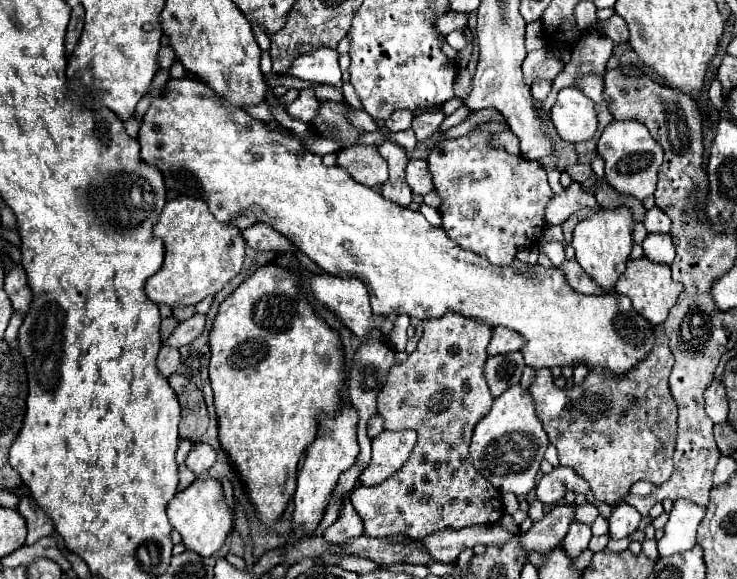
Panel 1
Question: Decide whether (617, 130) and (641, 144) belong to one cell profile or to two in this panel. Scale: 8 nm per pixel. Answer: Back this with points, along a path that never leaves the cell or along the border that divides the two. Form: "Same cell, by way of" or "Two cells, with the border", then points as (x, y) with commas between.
Same cell, by way of (634, 144)

